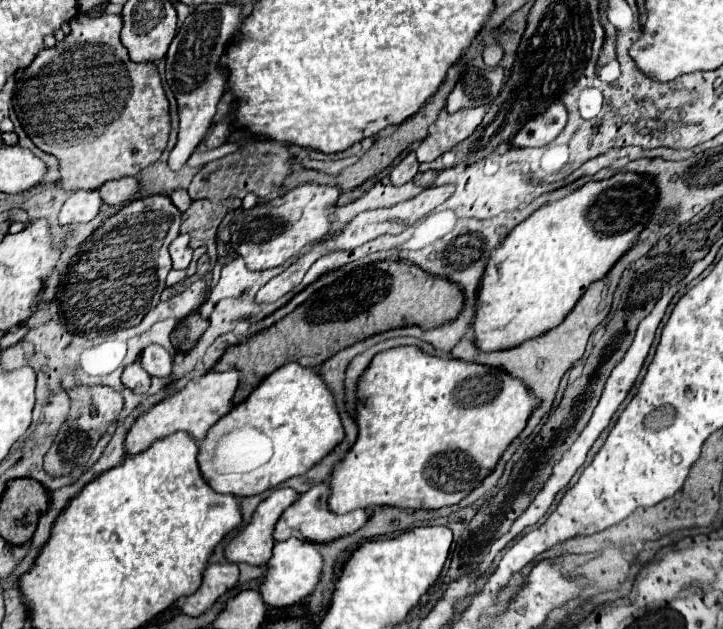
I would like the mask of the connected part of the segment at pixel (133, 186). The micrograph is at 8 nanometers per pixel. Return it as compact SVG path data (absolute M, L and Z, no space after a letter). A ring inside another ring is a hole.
M135 178L113 180L113 182L107 182L103 188L99 188L99 192L103 194L105 204L117 204L137 192L137 180Z

